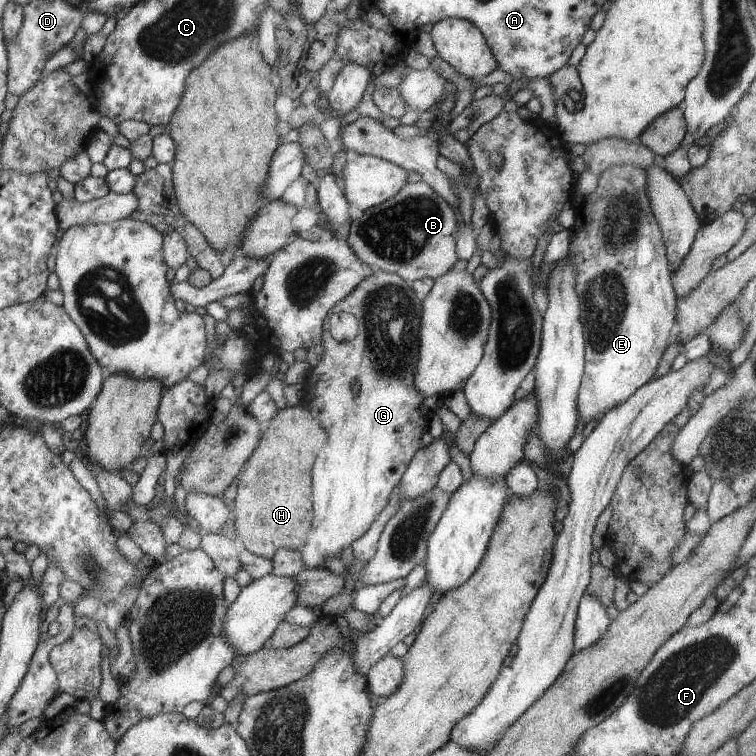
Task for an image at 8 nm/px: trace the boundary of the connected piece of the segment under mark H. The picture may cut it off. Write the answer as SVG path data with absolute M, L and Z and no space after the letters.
M303 404L279 409L263 426L259 444L238 474L231 509L234 533L249 552L271 559L277 549L299 551L305 544L314 513L309 472L327 438L324 428Z

